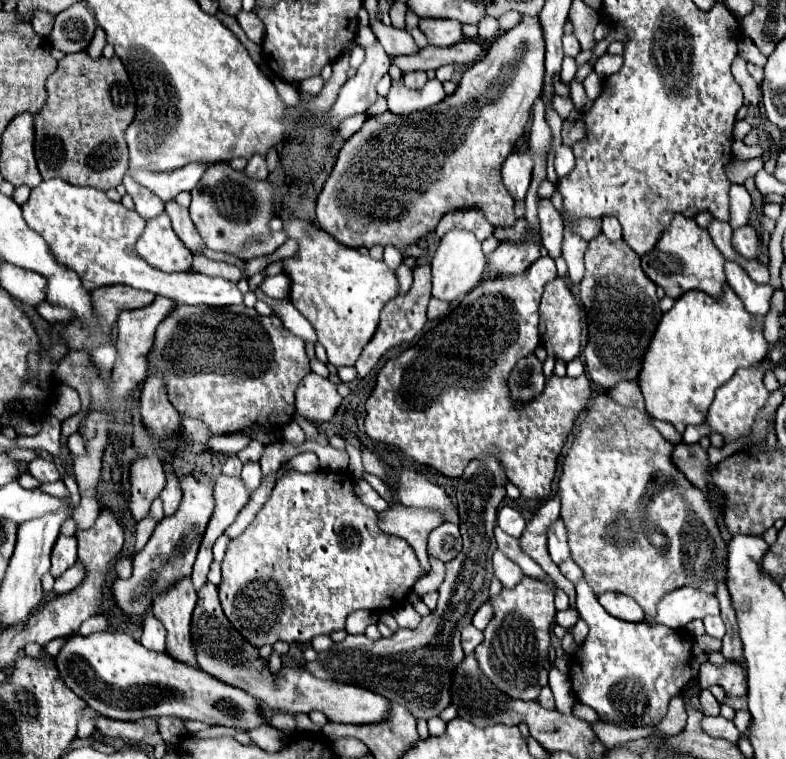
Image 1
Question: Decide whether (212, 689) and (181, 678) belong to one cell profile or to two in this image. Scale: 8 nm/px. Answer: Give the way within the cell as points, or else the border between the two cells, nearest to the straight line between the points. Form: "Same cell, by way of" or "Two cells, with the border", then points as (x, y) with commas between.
Same cell, by way of (201, 679)

